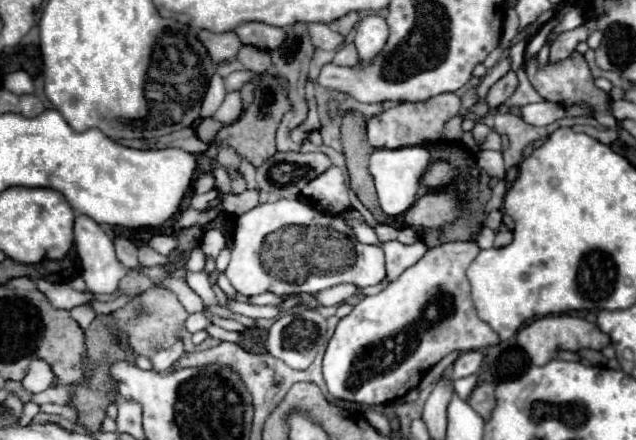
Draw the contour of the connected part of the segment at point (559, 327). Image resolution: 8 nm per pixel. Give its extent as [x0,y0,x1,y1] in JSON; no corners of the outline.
[517,314,611,366]

